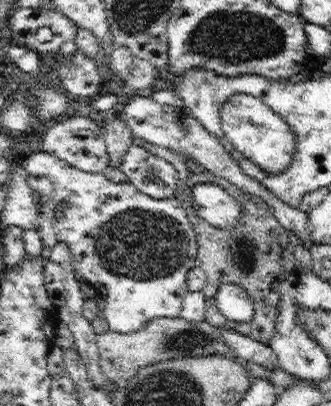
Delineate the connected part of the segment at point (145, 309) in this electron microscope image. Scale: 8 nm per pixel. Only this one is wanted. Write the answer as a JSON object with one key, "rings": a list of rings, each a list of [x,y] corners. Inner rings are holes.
{"rings":[[[135,137],[133,139],[133,144],[139,144],[143,146],[143,148],[147,148],[147,151],[155,154],[156,156],[169,161],[169,163],[173,164],[175,170],[178,172],[180,181],[175,193],[174,197],[170,199],[157,200],[151,198],[149,195],[143,194],[141,191],[138,191],[130,182],[125,183],[114,183],[113,181],[109,181],[107,177],[103,173],[88,173],[78,169],[77,167],[69,166],[65,161],[58,159],[57,156],[46,152],[43,149],[39,149],[38,152],[33,151],[32,154],[26,157],[21,157],[20,161],[23,163],[25,169],[27,169],[27,182],[29,186],[35,192],[35,195],[38,195],[37,205],[39,212],[39,220],[40,220],[40,230],[39,234],[41,235],[43,245],[45,247],[51,247],[56,241],[64,241],[69,245],[69,249],[71,250],[73,261],[72,264],[76,271],[78,271],[85,279],[85,281],[90,285],[93,289],[97,291],[97,294],[105,299],[105,310],[102,316],[109,323],[110,329],[116,331],[121,334],[129,334],[133,333],[133,331],[139,331],[147,321],[151,321],[151,319],[155,319],[155,317],[177,317],[180,315],[182,311],[182,302],[184,301],[184,297],[188,292],[187,285],[187,276],[189,270],[197,265],[197,252],[198,245],[196,242],[196,234],[191,226],[191,223],[186,216],[185,208],[183,207],[183,199],[181,199],[181,193],[187,189],[192,183],[187,183],[189,179],[193,179],[194,177],[191,174],[191,171],[187,169],[186,163],[184,163],[183,158],[177,154],[177,152],[169,149],[168,147],[161,147],[153,145],[148,141],[144,141],[139,137]],[[59,205],[62,205],[65,208],[63,211],[63,215],[56,215],[54,213],[55,208]]]}

